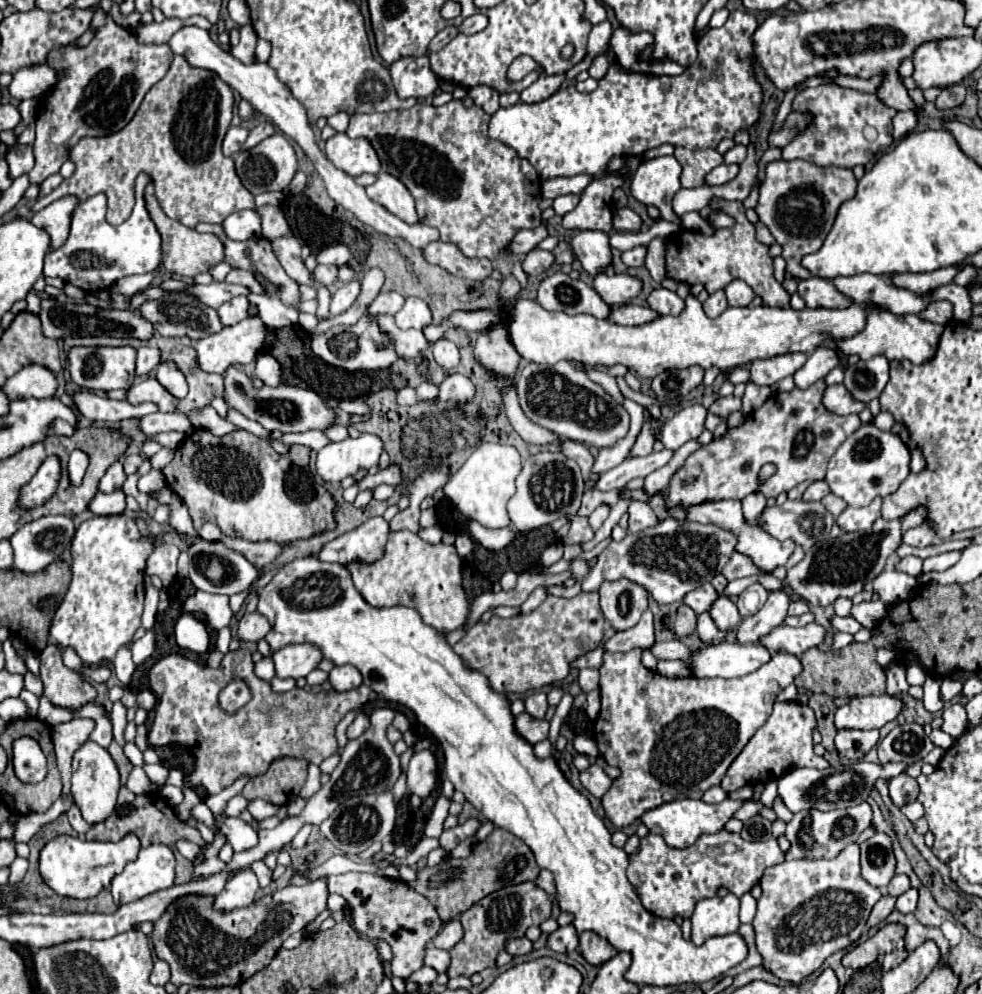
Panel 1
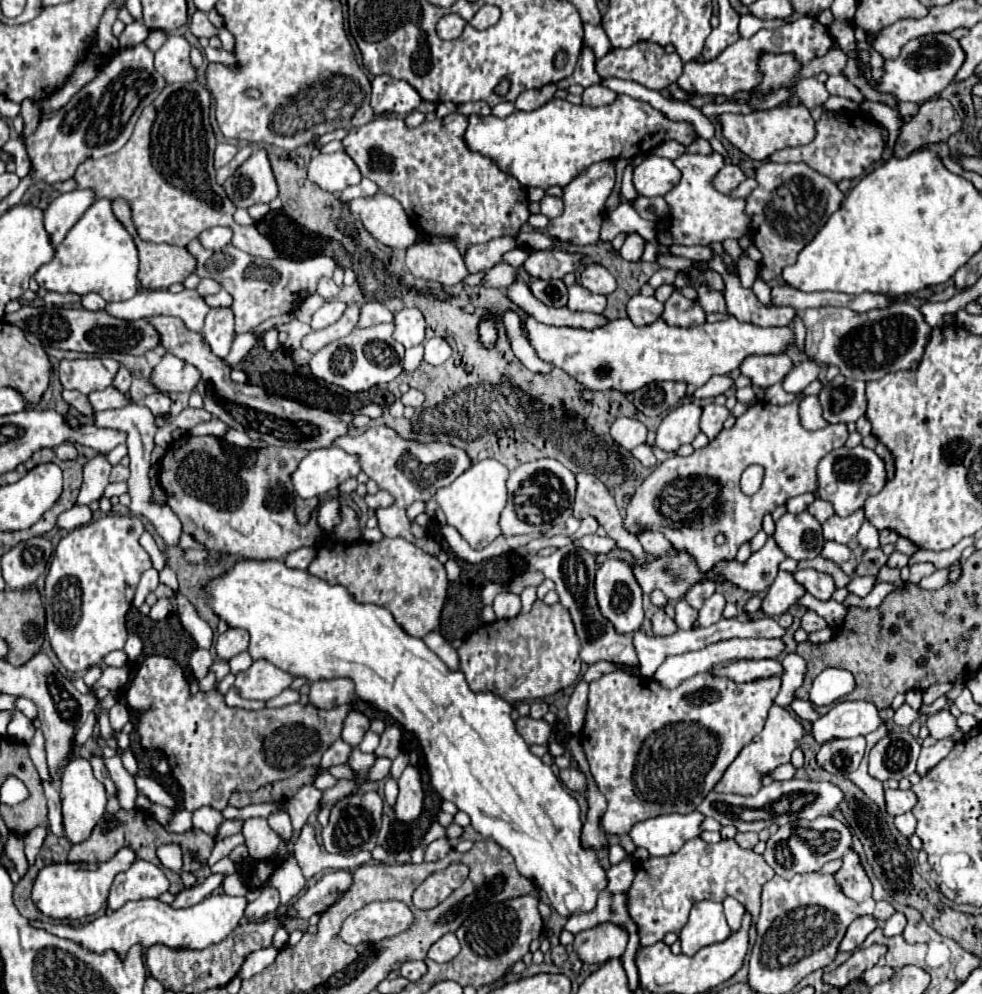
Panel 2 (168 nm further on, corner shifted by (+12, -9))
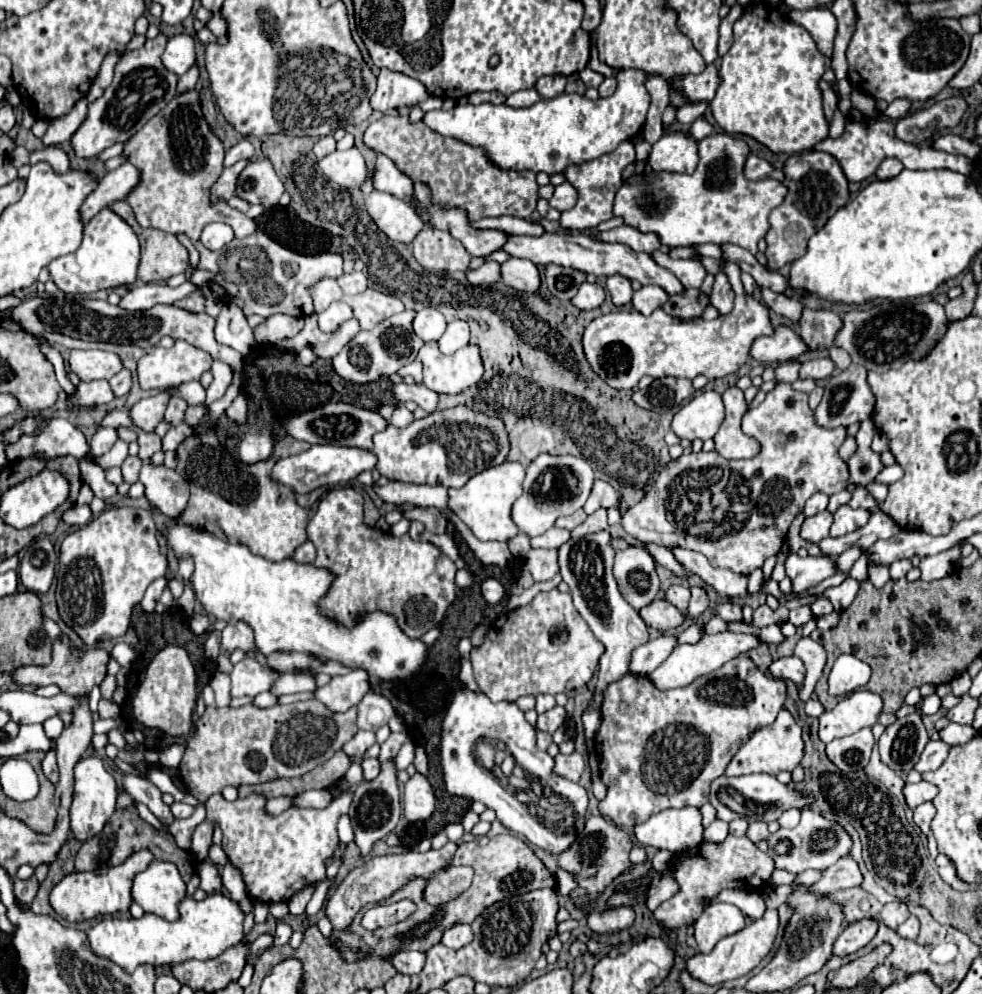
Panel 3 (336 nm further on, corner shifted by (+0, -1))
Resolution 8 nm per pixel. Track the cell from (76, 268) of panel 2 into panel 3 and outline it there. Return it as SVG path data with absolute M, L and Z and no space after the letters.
M106 207L84 225L82 245L74 253L56 257L48 265L48 269L58 289L72 295L78 293L86 295L100 289L116 289L134 283L138 279L138 263L140 263L140 243L136 233L110 207Z

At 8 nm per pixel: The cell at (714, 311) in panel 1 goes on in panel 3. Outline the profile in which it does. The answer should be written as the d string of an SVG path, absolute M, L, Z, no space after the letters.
M686 289L686 293L678 297L668 297L668 301L662 305L662 311L678 319L694 319L694 317L700 317L700 313L708 303L710 301L702 291Z

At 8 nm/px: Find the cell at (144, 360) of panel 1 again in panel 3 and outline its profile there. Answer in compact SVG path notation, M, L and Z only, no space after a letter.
M122 369L120 373L116 373L112 379L110 379L110 387L112 387L112 393L116 397L122 397L122 395L128 395L130 387L132 387L132 375L128 369Z

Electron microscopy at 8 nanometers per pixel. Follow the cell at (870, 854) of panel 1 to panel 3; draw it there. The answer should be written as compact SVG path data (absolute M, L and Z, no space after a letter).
M842 857L838 859L832 867L822 871L822 877L810 885L808 889L816 895L826 895L834 893L838 889L848 889L848 887L858 887L862 883L862 873L852 857Z

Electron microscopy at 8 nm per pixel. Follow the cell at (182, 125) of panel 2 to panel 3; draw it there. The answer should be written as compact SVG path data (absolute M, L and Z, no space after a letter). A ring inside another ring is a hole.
M196 91L174 97L158 115L154 115L126 141L124 153L130 155L130 163L138 165L142 173L142 185L138 185L138 189L134 189L134 193L126 199L142 227L154 227L166 233L186 233L192 241L198 241L202 227L212 221L228 223L238 239L256 231L254 221L244 213L228 207L224 201L212 205L208 199L210 187L224 169L224 147L202 117ZM202 209L208 209L210 221L206 221L208 215L202 217Z

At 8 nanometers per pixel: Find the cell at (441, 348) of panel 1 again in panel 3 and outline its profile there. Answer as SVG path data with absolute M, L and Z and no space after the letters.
M452 321L452 323L448 323L446 333L440 337L438 345L440 345L442 353L450 355L450 353L462 349L462 345L468 345L468 341L470 341L468 323L466 321Z

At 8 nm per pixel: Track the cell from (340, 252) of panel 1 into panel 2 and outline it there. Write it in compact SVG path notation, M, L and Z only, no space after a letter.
M192 239L186 249L196 257L198 267L196 273L200 277L210 277L222 283L222 287L234 297L232 311L236 317L236 333L250 331L252 327L260 325L262 321L288 313L302 301L304 291L310 295L316 289L316 283L322 277L332 277L336 269L336 261L326 255L318 255L306 261L290 261L290 259L278 259L278 261L262 261L260 257L250 257L248 253L240 251L234 245L226 245L222 251L210 251L204 249L198 239Z

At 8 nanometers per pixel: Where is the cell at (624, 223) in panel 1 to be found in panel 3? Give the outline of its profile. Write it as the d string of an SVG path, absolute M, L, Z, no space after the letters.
M656 251L654 253L654 261L666 269L670 269L674 275L678 275L678 279L686 285L686 287L694 287L694 289L700 289L704 277L706 277L706 269L700 261L694 261L694 259L688 259L688 261L682 261L682 259L670 259L666 253L662 251Z

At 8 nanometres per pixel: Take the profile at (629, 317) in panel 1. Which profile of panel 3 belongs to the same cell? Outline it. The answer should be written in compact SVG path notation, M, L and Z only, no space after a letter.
M510 257L500 265L500 279L518 291L536 291L540 287L540 275L532 261Z

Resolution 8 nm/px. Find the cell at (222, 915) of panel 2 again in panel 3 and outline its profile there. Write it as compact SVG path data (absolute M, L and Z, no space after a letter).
M214 893L204 901L186 897L180 905L180 919L174 923L152 913L146 913L142 919L108 917L88 931L88 941L98 957L120 965L126 973L134 973L138 965L176 967L188 959L214 959L244 939L242 921L244 913L238 903L222 893Z

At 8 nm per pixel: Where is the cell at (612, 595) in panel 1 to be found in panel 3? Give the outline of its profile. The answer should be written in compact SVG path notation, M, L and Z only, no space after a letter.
M626 547L616 551L614 577L622 597L636 611L650 605L654 597L658 597L660 579L656 575L656 561L644 547Z

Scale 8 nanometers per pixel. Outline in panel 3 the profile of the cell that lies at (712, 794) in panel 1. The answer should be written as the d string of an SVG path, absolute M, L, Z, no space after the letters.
M752 773L752 775L740 775L740 777L726 777L726 775L722 775L722 777L718 777L718 779L712 783L712 787L710 787L710 803L712 803L712 807L716 809L716 817L722 819L722 821L732 821L732 819L746 817L746 815L740 815L740 813L736 813L736 811L732 811L728 805L724 805L724 803L720 801L718 793L720 793L720 789L724 789L724 787L734 787L746 801L752 801L754 807L758 807L758 811L752 813L752 815L748 817L748 821L760 819L760 821L770 823L770 821L778 819L786 809L790 809L790 807L802 809L804 805L810 805L810 803L814 801L814 797L804 795L804 793L800 793L800 791L792 791L792 789L788 789L784 783L780 783L776 777L766 775L766 773Z

